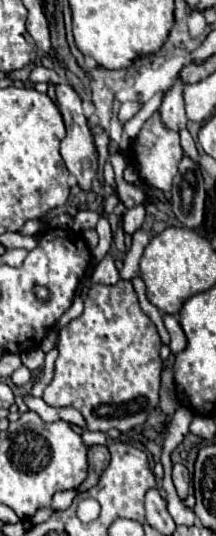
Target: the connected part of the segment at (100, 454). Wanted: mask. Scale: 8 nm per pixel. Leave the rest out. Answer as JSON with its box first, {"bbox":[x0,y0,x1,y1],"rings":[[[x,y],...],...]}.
{"bbox":[79,445,109,491],"rings":[[[93,445],[87,451],[87,461],[89,461],[89,475],[85,479],[85,483],[81,483],[79,491],[87,491],[93,485],[97,485],[103,469],[109,465],[109,451],[105,445]]]}

